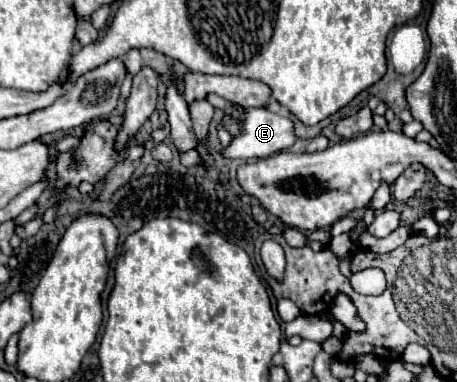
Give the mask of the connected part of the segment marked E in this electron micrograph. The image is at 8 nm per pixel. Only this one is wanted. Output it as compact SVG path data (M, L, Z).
M213 93L207 95L207 101L213 107L217 107L217 109L221 109L225 113L231 113L235 119L243 119L243 133L239 137L235 137L227 149L223 149L225 157L245 159L245 161L247 159L261 159L261 157L269 157L269 155L287 151L297 141L297 137L295 137L295 125L285 115L277 115L277 113L271 113L267 109L243 109L243 111L237 111L237 109L231 107L229 101L225 101L225 99L221 99L221 97L213 95Z

